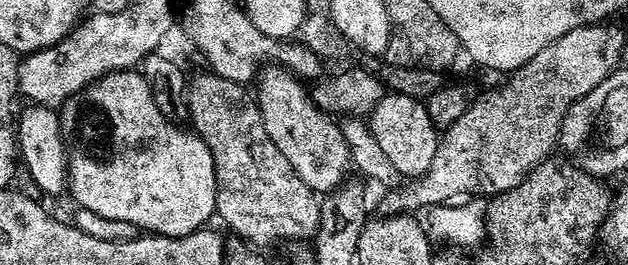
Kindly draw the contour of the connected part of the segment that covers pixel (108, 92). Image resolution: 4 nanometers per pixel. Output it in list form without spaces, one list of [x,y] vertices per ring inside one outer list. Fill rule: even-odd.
[[[136,70],[111,71],[102,75],[95,83],[88,84],[88,117],[80,128],[80,140],[84,145],[71,145],[70,159],[66,164],[66,184],[72,187],[72,196],[77,200],[80,208],[90,210],[94,214],[102,214],[102,218],[118,218],[118,222],[130,222],[136,225],[137,229],[148,234],[157,236],[185,236],[191,232],[199,232],[207,225],[207,222],[216,211],[216,182],[214,160],[207,146],[200,140],[200,137],[192,130],[184,133],[182,129],[175,128],[173,121],[158,110],[158,106],[152,97],[152,91],[143,75]]]

